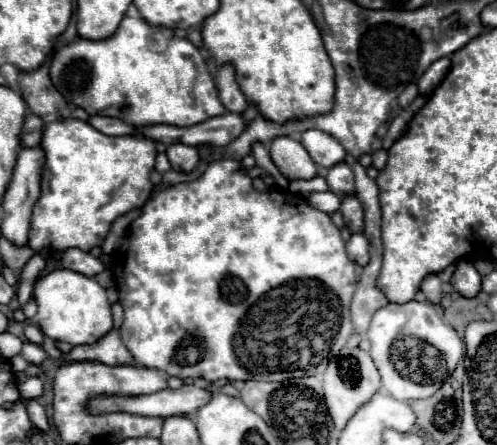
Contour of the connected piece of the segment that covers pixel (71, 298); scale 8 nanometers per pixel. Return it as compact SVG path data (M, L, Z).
M57 268L35 282L33 298L37 304L37 324L43 334L53 340L63 340L73 346L91 344L113 328L111 304L107 300L105 288L101 288L95 278L67 268Z

